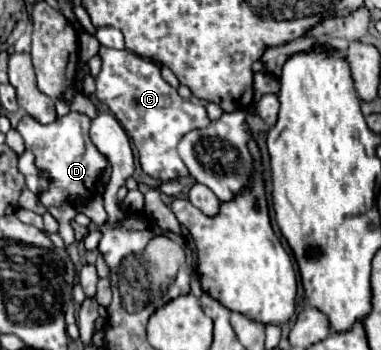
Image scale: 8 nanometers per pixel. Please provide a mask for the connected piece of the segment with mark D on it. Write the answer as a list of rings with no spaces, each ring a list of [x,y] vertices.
[[[70,111],[64,117],[58,117],[54,123],[42,125],[34,117],[24,115],[16,127],[26,143],[26,149],[34,153],[36,165],[46,173],[46,177],[52,179],[50,189],[40,195],[40,201],[50,207],[50,205],[64,205],[64,203],[84,203],[90,199],[98,185],[100,173],[106,169],[106,157],[94,147],[90,141],[88,129],[90,129],[90,119],[84,113]]]

